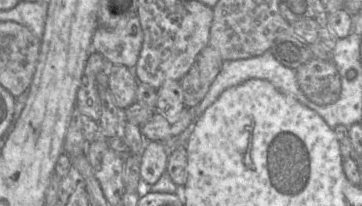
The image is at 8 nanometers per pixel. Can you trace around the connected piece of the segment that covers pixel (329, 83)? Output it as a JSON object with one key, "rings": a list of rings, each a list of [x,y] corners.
{"rings":[[[312,59],[295,70],[300,90],[313,103],[327,106],[339,99],[341,79],[333,62]]]}

